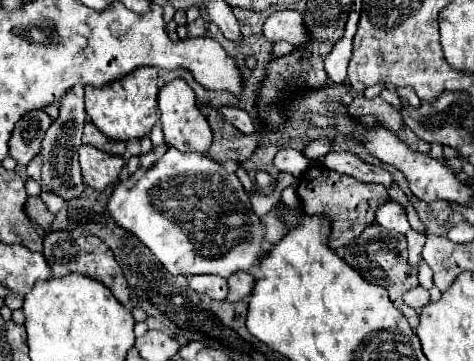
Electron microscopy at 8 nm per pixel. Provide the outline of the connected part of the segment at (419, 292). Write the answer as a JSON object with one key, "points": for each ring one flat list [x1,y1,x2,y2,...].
{"points":[[416,286,416,288,408,290,408,292,402,296,402,300,404,300,408,306,412,306,414,310,422,310,422,308,428,304,428,298,430,298,430,294,428,294,428,290,424,290,422,286]]}

